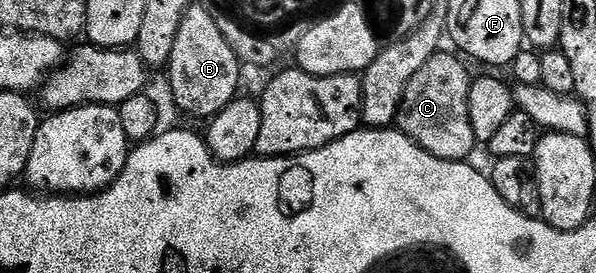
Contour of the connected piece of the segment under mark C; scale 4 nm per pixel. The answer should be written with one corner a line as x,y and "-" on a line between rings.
457,54
454,55
433,55
428,65
424,65
424,69
420,69
420,73
416,73
412,81
408,81
408,89
404,89
398,110
396,127
413,143
420,145
420,149
436,157
466,161
476,148
472,117
468,117
468,93
472,75
466,72
467,64

